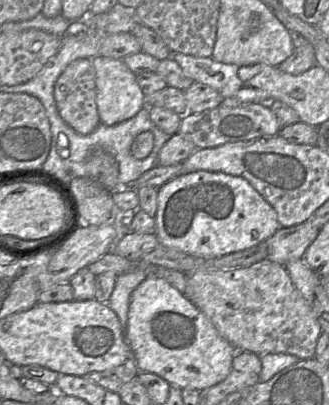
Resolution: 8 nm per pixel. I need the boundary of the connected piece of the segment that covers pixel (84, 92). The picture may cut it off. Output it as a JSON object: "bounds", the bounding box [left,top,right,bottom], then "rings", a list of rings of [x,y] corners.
{"bounds":[54,59,101,133],"rings":[[[92,59],[72,61],[56,80],[54,99],[59,115],[76,133],[92,133],[101,123],[96,104]]]}

